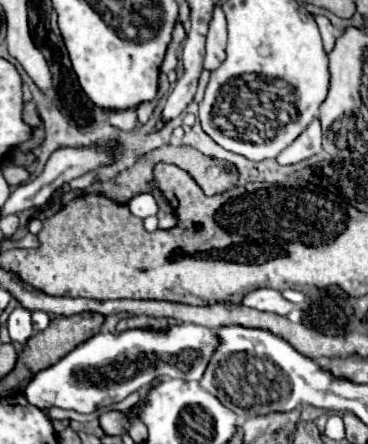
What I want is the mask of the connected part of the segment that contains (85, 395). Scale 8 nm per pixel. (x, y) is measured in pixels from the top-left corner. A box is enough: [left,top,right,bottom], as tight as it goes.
[24,324,216,414]

